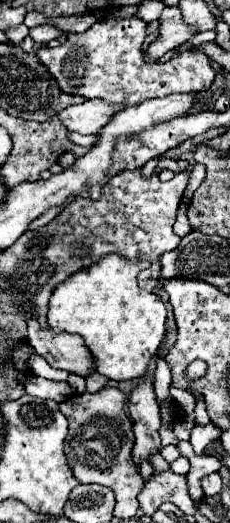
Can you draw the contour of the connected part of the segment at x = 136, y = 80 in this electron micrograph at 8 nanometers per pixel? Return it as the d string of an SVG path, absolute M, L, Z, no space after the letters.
M138 16L132 18L110 18L110 20L98 20L92 28L88 28L82 34L68 34L66 42L56 46L56 48L40 48L38 60L46 66L46 70L50 70L52 78L58 82L58 86L68 92L68 94L80 94L84 98L100 98L104 102L110 102L110 106L132 106L132 104L140 104L142 100L148 98L162 98L168 94L176 94L176 92L202 92L208 90L212 80L214 80L214 70L210 66L210 58L202 52L198 54L178 54L168 62L160 62L160 64L150 64L144 60L144 52L142 52L142 44L146 38L146 22L140 20Z

